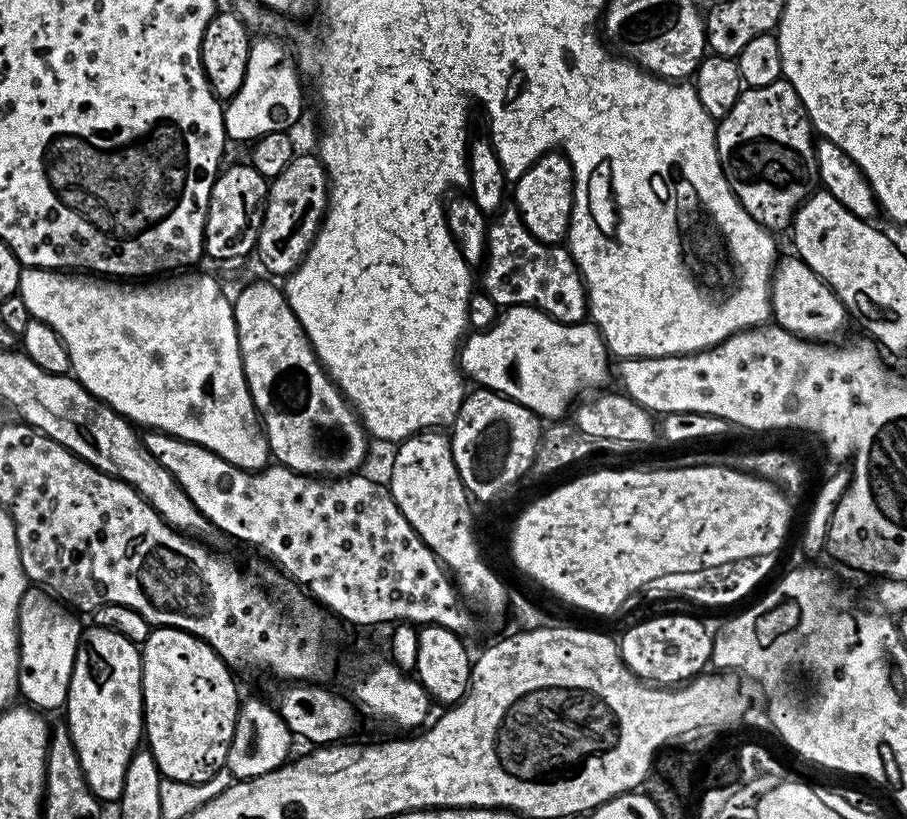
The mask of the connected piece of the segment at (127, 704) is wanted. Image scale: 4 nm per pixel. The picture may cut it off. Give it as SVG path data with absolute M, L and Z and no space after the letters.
M91 626L92 628L85 627L80 637L80 645L76 651L76 661L72 667L72 677L68 683L68 694L66 703L68 703L68 717L66 723L68 726L68 733L76 747L78 758L82 762L82 770L84 771L84 781L90 786L90 790L96 796L96 799L101 802L119 801L122 790L124 789L124 779L126 778L126 770L130 758L135 754L137 748L141 747L142 737L144 736L144 691L140 683L142 682L142 674L140 673L142 667L142 652L137 645L130 643L130 641L109 628L101 628L99 626Z

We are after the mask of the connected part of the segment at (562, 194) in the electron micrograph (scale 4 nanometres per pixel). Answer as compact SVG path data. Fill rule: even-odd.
M547 152L540 156L538 162L526 170L514 181L516 200L514 207L520 212L525 226L543 244L559 245L568 235L568 227L572 224L572 202L574 199L574 181L572 178L572 164L563 152Z

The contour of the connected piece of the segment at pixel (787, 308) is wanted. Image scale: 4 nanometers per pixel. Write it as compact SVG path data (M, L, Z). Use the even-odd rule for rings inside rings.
M795 254L775 265L770 281L771 315L775 323L803 340L828 342L844 328L846 309L828 283Z

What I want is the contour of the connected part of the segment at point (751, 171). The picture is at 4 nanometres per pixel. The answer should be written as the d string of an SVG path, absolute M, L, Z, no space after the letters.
M781 78L770 82L770 86L745 87L730 114L719 117L716 125L718 158L738 202L769 230L787 229L791 225L800 205L812 195L820 178L812 121L803 107L796 107L800 106L791 79Z

